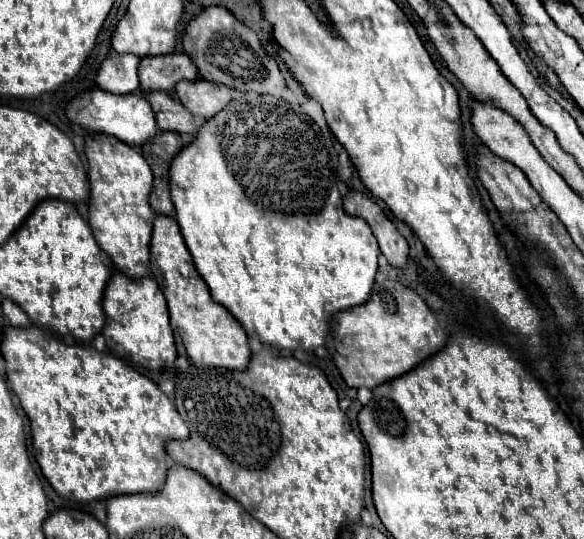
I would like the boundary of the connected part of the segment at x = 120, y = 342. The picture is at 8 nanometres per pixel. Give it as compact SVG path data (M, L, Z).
M114 271L106 283L102 309L106 315L106 325L102 327L102 335L106 339L108 349L116 357L154 371L160 371L164 367L174 367L176 345L170 327L168 307L164 293L154 281L154 277L144 277L134 281L124 273Z

